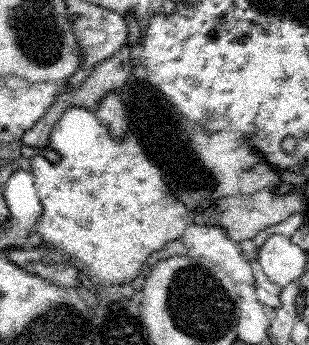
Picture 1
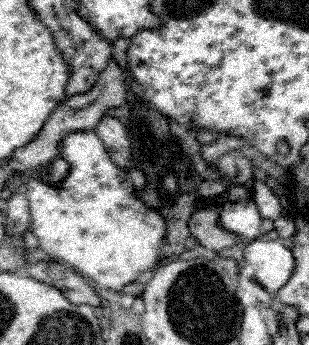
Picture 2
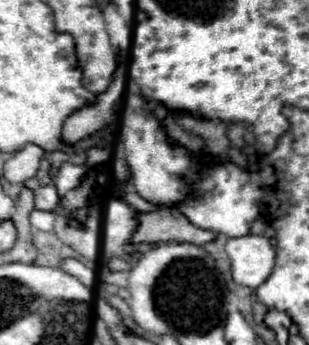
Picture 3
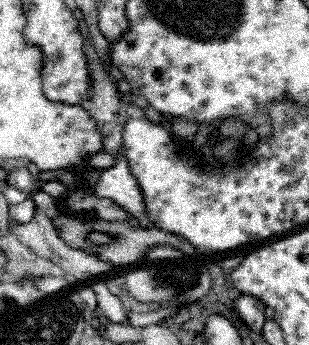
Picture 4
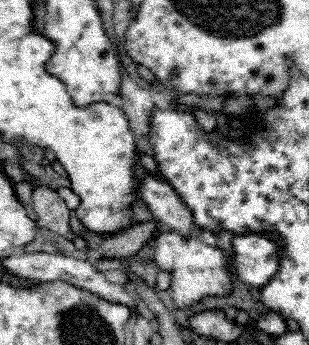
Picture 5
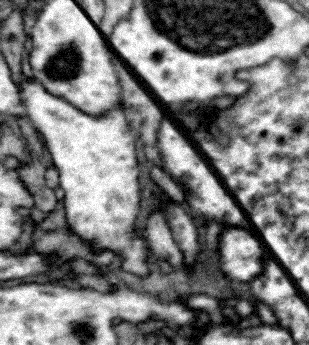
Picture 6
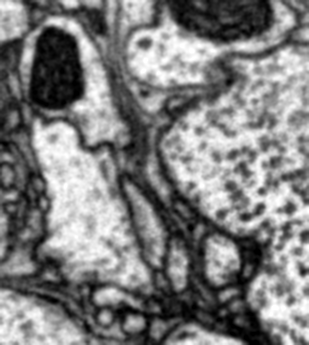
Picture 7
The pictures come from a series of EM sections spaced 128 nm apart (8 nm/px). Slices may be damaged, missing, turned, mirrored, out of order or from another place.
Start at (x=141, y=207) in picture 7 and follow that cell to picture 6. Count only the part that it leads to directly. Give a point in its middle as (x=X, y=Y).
(x=159, y=236)

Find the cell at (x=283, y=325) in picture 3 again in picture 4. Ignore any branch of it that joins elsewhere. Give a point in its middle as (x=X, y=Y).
(x=251, y=310)

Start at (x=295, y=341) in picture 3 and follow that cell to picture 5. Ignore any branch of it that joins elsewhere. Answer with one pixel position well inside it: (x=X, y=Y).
(x=296, y=344)

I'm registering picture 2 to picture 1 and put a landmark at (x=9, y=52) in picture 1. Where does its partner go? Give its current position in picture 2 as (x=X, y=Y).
(x=1, y=66)

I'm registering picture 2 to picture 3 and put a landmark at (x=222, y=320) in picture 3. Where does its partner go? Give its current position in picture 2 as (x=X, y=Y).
(x=233, y=328)

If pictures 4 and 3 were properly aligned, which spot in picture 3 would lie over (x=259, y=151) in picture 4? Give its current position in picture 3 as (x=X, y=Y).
(x=262, y=140)

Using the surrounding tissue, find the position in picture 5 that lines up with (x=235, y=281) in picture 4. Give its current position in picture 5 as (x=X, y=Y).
(x=274, y=297)

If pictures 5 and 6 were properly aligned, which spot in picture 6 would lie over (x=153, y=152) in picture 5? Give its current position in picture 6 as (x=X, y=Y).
(x=152, y=144)

